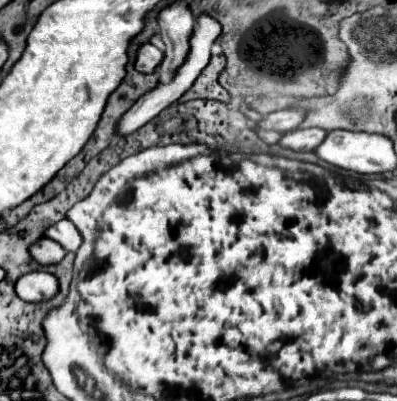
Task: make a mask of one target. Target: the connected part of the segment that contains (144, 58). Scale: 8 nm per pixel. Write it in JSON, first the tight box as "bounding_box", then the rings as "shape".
{"bounding_box":[135,42,163,74],"shape":[[[145,42],[145,44],[141,44],[139,50],[137,50],[135,70],[143,72],[143,74],[149,74],[149,72],[153,72],[153,70],[159,66],[161,60],[163,60],[163,52],[161,52],[159,48],[155,48],[153,44]]]}

